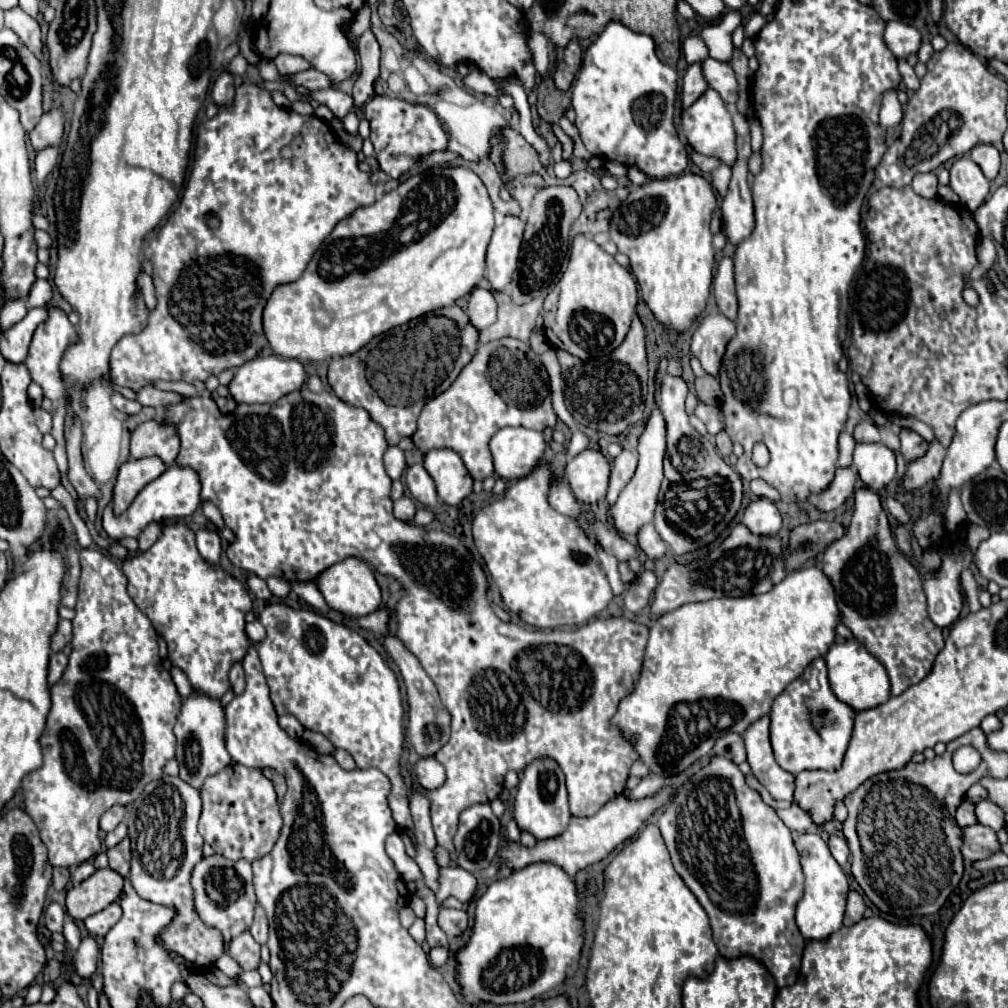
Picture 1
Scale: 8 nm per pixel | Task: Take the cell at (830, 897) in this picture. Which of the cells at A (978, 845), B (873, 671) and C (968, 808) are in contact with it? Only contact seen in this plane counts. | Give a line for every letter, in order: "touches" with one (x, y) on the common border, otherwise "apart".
A: apart
B: apart
C: apart

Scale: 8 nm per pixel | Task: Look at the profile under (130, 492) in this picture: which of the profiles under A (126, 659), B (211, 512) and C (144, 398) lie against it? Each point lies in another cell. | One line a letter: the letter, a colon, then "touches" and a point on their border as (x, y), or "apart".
A: apart
B: apart
C: apart

